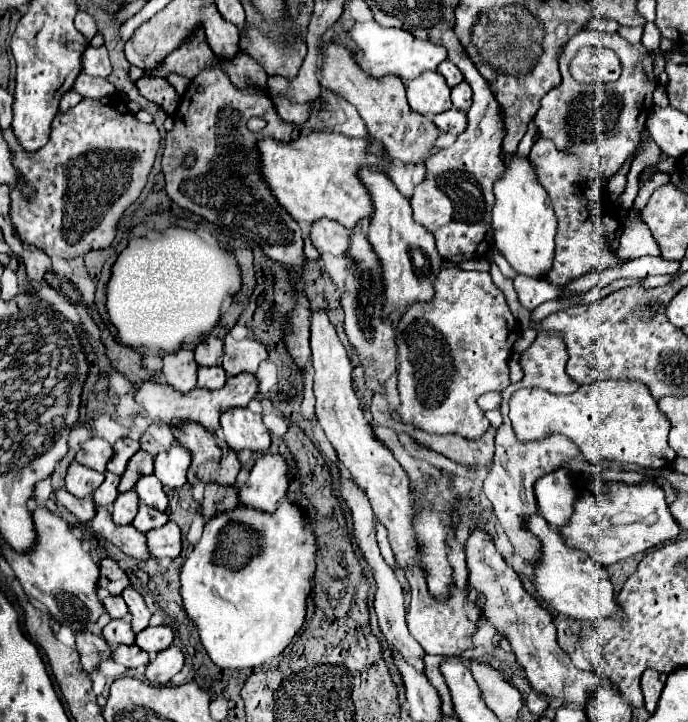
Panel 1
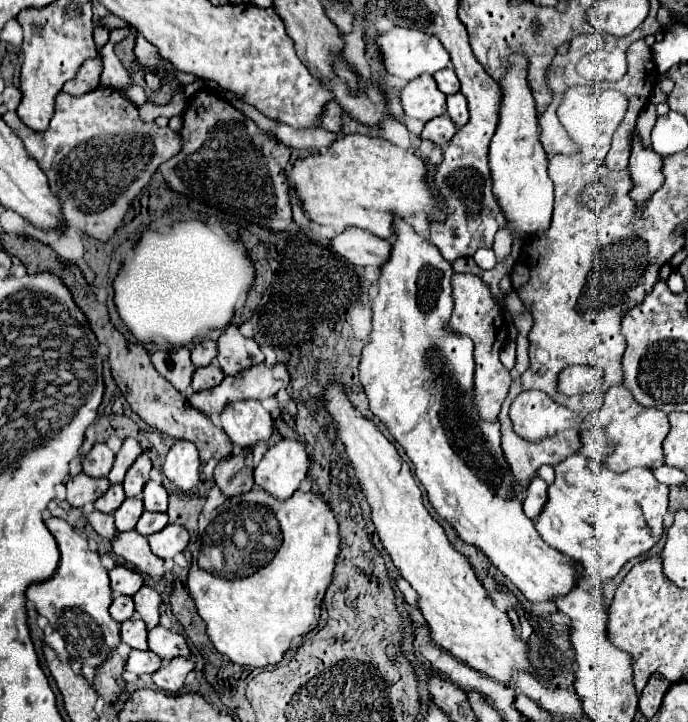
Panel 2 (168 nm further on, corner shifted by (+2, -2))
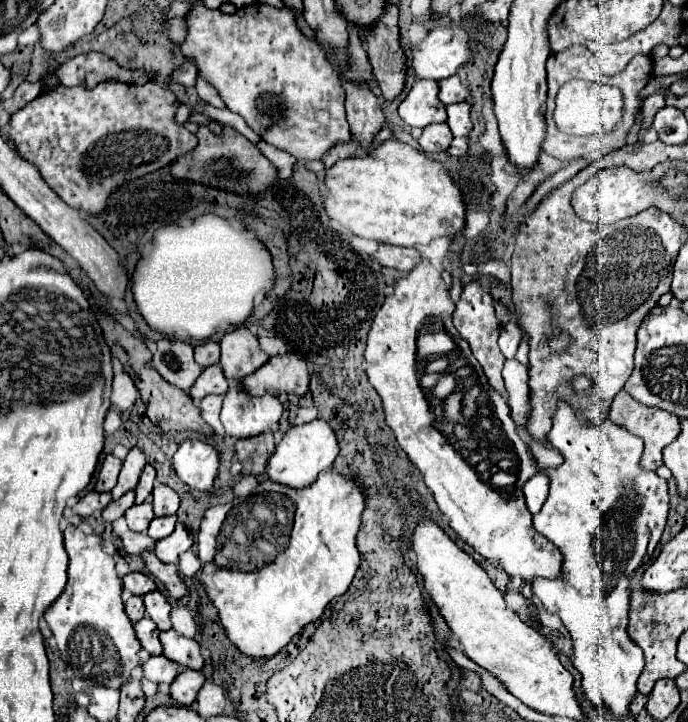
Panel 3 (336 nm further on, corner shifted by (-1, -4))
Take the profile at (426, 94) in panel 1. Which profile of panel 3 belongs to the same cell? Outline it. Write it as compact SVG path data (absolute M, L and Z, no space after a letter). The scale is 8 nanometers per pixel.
M417 80L405 100L399 104L399 116L413 128L425 128L433 122L445 122L445 106L437 98L435 80Z

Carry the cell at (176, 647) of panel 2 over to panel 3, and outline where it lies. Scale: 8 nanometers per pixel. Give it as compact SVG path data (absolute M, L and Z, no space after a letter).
M167 630L159 634L161 646L163 646L163 656L167 656L171 662L177 662L179 666L201 670L201 650L199 644L191 638L185 638L177 634L175 630Z

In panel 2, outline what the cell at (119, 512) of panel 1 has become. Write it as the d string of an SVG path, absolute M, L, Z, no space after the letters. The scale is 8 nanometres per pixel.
M126 498L122 502L122 506L114 512L114 518L116 518L116 528L120 532L128 532L136 526L138 518L142 516L144 512L144 506L142 506L142 498Z

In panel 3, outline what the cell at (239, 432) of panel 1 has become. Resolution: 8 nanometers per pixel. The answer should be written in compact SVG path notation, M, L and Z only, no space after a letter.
M241 384L229 388L223 400L221 422L229 436L249 438L275 430L283 414L283 406L273 396L249 396L241 392Z

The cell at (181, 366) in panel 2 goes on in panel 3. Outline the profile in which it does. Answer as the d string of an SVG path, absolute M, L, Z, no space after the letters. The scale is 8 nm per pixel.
M159 340L157 350L153 354L153 368L173 386L189 392L197 376L201 374L201 366L193 360L193 346L179 340Z

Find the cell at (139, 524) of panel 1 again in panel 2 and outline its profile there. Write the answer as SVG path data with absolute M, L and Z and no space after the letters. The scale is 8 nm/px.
M144 512L136 524L136 530L142 536L150 536L158 530L162 530L168 524L168 514L160 514L160 512Z

